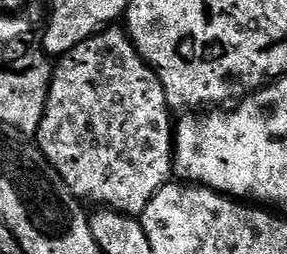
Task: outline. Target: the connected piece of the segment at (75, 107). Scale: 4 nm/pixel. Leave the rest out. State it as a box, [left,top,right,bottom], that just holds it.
[37,28,173,216]

